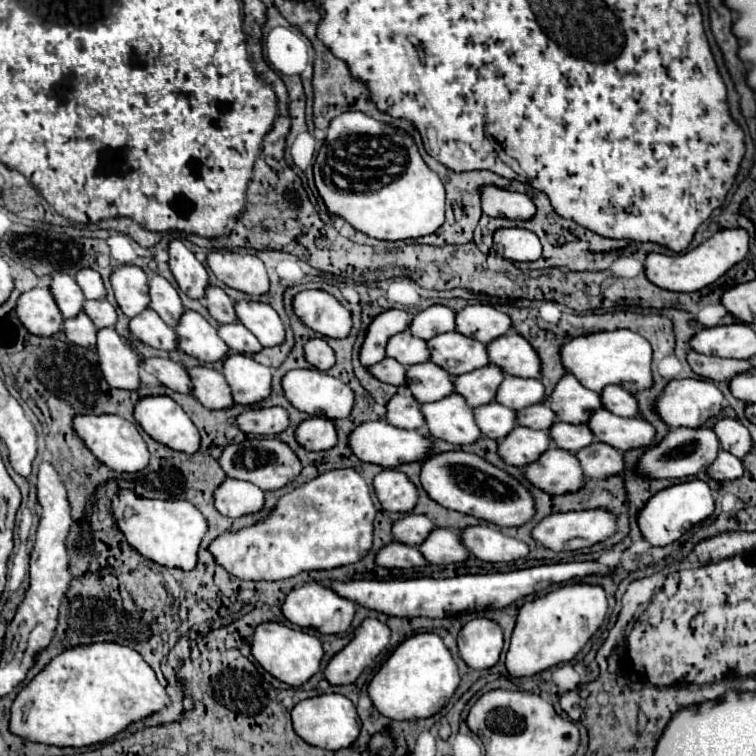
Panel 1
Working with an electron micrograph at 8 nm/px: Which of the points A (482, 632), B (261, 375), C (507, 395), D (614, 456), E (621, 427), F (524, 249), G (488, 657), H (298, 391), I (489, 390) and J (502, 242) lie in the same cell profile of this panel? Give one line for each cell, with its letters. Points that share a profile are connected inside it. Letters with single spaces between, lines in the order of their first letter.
A G
B
C
D
E
F J
H
I

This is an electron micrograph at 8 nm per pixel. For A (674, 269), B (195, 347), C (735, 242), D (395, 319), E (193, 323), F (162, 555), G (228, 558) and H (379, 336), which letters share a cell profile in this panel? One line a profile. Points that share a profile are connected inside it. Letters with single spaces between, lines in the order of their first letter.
A C
B E
D H
F
G

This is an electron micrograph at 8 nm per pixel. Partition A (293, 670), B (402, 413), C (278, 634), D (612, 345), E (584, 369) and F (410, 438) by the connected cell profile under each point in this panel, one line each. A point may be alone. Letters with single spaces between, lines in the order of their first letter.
A C
B
D E
F

